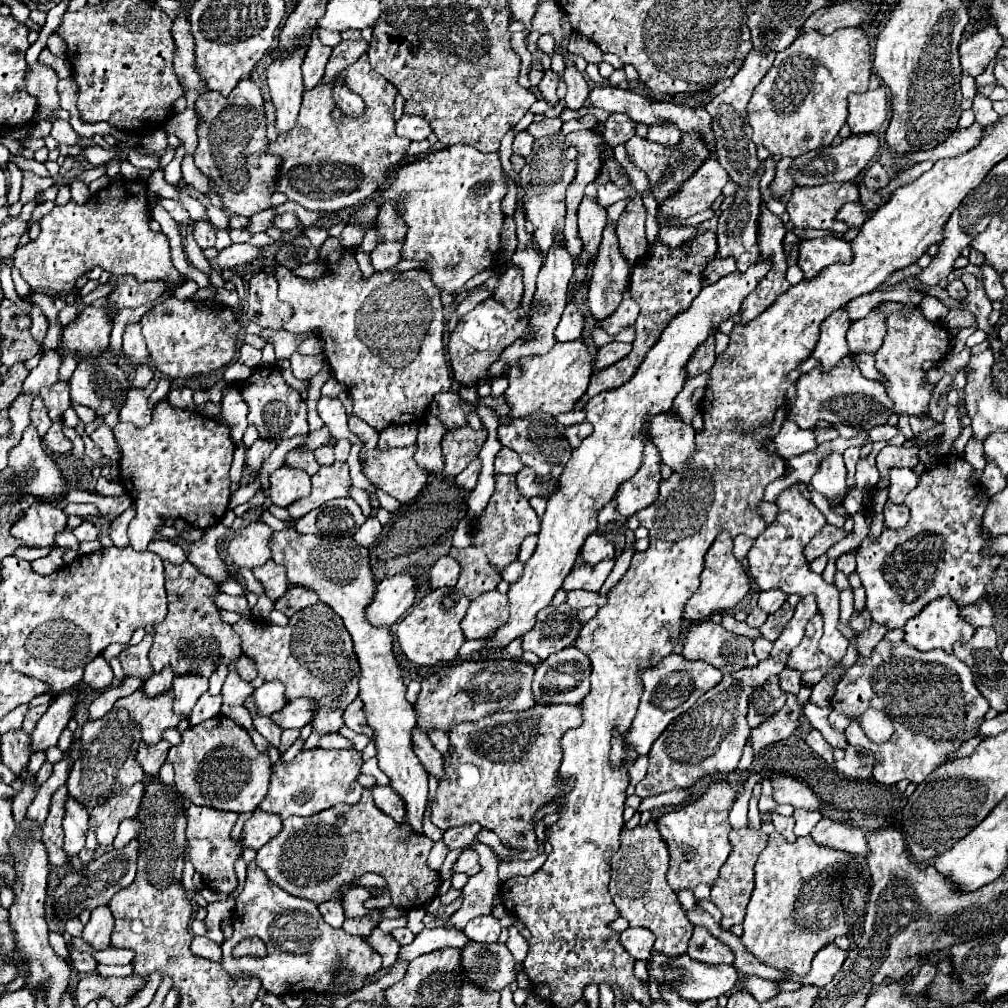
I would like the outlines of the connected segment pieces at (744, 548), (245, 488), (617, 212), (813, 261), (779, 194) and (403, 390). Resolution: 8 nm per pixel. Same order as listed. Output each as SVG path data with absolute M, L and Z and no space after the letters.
M735 536L733 542L735 542L735 550L733 550L733 554L735 554L737 560L743 562L745 556L747 556L747 552L749 552L749 548L753 546L753 538L747 538L747 536Z
M258 476L251 483L242 485L231 494L228 510L233 510L235 507L248 502L260 488L261 482Z
M625 198L625 200L619 200L619 202L615 202L615 204L611 204L611 206L607 208L609 222L611 222L613 226L617 227L619 216L621 216L621 212L623 212L623 208L625 208L625 204L627 204L627 202L629 202L629 200Z
M813 238L805 240L799 246L799 268L805 272L805 278L813 278L829 264L849 262L853 258L849 242L841 238Z
M781 158L777 164L775 164L775 178L773 182L769 184L769 190L773 194L773 198L781 200L781 202L787 202L795 184L791 180L791 176L787 174L787 168L789 168L789 158Z
M343 250L337 264L327 266L327 272L319 280L303 280L295 276L285 266L271 266L279 282L279 300L293 308L293 316L285 322L287 332L301 334L305 330L317 330L325 342L325 356L333 374L343 382L353 398L353 414L365 420L377 432L393 424L421 423L427 414L428 405L437 392L447 392L451 388L451 374L447 368L443 352L443 306L435 284L429 280L425 270L395 272L383 270L375 272L369 280L361 278L361 272L353 266L353 250Z

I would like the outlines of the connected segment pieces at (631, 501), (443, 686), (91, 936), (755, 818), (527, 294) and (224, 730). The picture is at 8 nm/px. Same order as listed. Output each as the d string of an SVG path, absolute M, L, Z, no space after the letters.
M645 440L645 452L641 468L615 492L617 512L621 516L631 516L641 508L653 504L659 496L661 484L661 456L657 456L653 440Z
M521 660L457 662L453 666L439 666L431 676L421 680L421 692L415 702L417 726L421 732L437 728L447 734L455 722L475 722L501 710L527 710L535 704L531 692L533 672L535 668Z
M99 906L91 912L91 920L85 924L83 940L95 946L97 950L103 950L109 946L111 930L113 930L113 914L109 912L109 906Z
M752 796L748 808L749 827L757 830L760 829L761 817L759 817L758 799Z
M529 246L525 250L519 250L519 248L515 250L513 264L523 270L525 292L523 292L523 298L521 298L521 308L527 310L531 306L531 300L533 300L533 294L535 294L535 280L537 280L537 274L539 274L543 260L541 260L541 254L535 250L535 246Z
M223 714L187 728L181 734L181 744L169 748L167 762L175 768L177 790L185 792L193 804L231 812L253 812L269 788L269 756L261 754L251 736Z

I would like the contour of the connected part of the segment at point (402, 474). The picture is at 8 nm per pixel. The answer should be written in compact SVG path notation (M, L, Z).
M415 446L389 448L385 452L369 450L363 472L375 486L383 488L383 492L407 504L427 482L427 470L419 468L413 460L415 450Z

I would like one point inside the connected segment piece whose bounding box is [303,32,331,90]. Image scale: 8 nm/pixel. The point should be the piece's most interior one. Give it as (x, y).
(317, 55)

